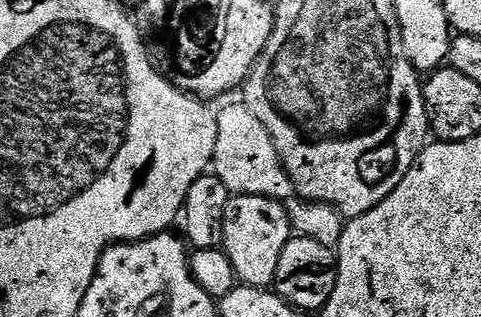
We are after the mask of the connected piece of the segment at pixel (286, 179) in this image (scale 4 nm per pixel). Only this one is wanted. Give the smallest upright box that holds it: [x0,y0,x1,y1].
[212,104,296,202]

